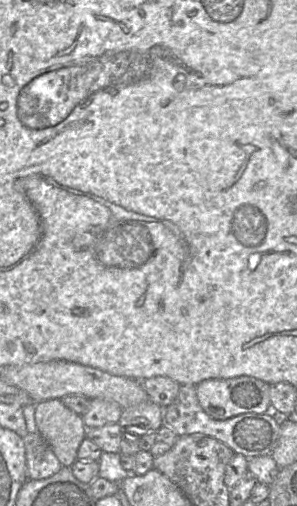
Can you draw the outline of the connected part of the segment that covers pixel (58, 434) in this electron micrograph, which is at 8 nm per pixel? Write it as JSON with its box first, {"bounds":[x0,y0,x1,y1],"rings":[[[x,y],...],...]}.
{"bounds":[35,399,87,467],"rings":[[[48,399],[35,404],[35,421],[39,434],[62,466],[71,467],[86,437],[87,427],[82,416],[65,406],[61,399]]]}

